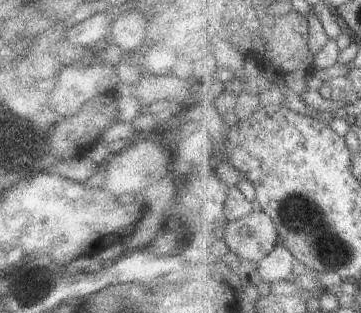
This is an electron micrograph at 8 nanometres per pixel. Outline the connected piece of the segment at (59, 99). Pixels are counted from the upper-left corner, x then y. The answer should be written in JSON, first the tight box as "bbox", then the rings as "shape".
{"bbox":[50,58,117,117],"shape":[[[103,58],[95,61],[90,68],[72,64],[72,68],[66,66],[57,76],[50,104],[60,116],[72,117],[85,104],[86,98],[111,90],[117,82],[114,68],[108,68]]]}

